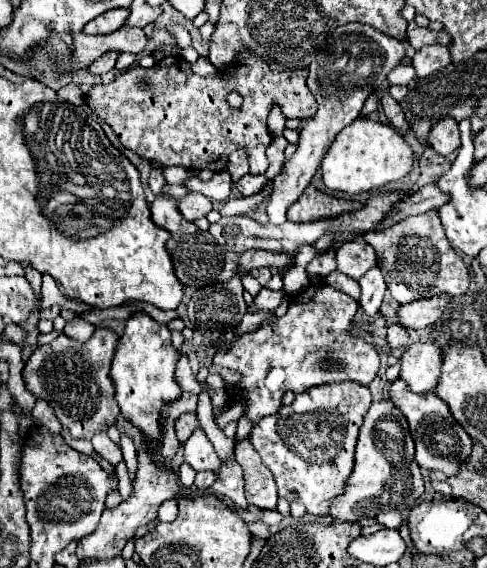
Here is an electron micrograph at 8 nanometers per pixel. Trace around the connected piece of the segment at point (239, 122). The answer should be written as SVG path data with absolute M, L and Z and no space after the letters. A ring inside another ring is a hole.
M164 57L150 69L130 67L108 85L94 85L90 93L86 95L86 103L102 121L106 121L114 129L114 133L118 135L120 143L126 149L138 153L140 157L148 161L156 161L166 167L180 165L190 171L200 171L200 169L224 171L230 153L244 147L250 153L250 173L264 175L268 169L266 149L272 143L272 135L268 133L268 127L266 127L266 117L270 113L270 107L276 103L280 105L286 119L300 119L300 121L310 119L316 113L316 99L306 85L306 77L308 77L308 69L274 73L266 65L266 61L262 61L260 57L252 57L240 63L238 73L234 75L218 73L218 77L200 77L190 69L190 63L184 57ZM140 77L148 81L146 91L140 91L136 87L136 81ZM230 93L242 95L244 101L240 107L228 105L226 97Z

